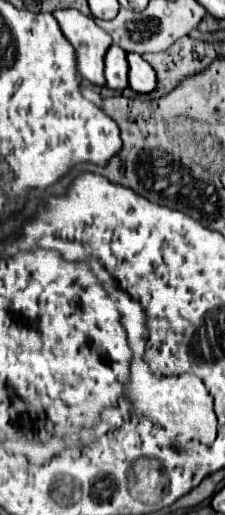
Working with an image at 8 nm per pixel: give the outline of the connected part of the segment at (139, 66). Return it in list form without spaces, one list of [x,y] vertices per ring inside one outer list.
[[[127,54],[129,62],[129,86],[139,94],[149,94],[155,88],[155,70],[139,56]]]

